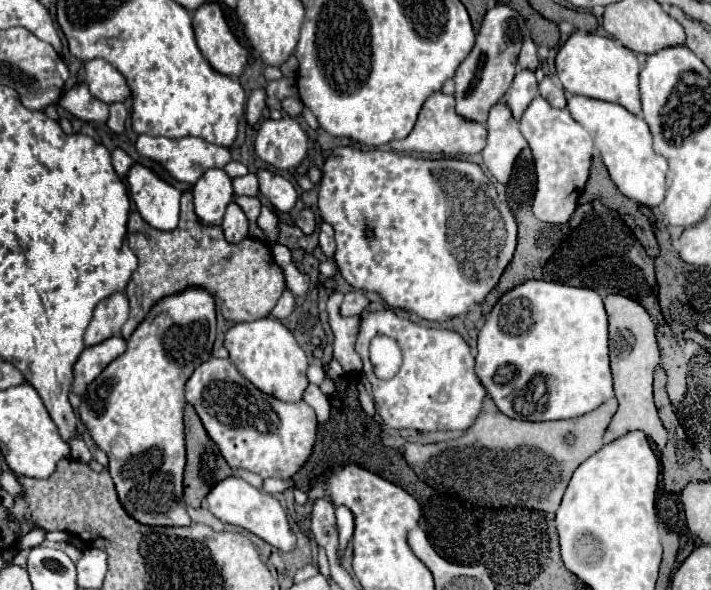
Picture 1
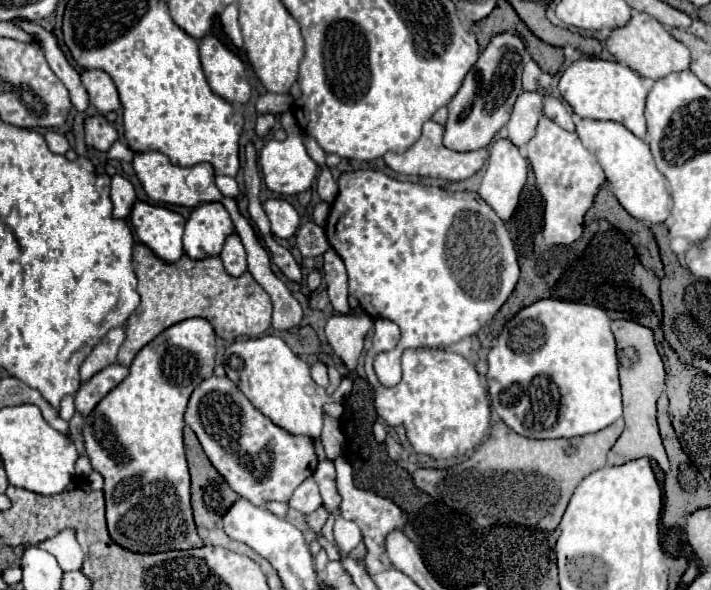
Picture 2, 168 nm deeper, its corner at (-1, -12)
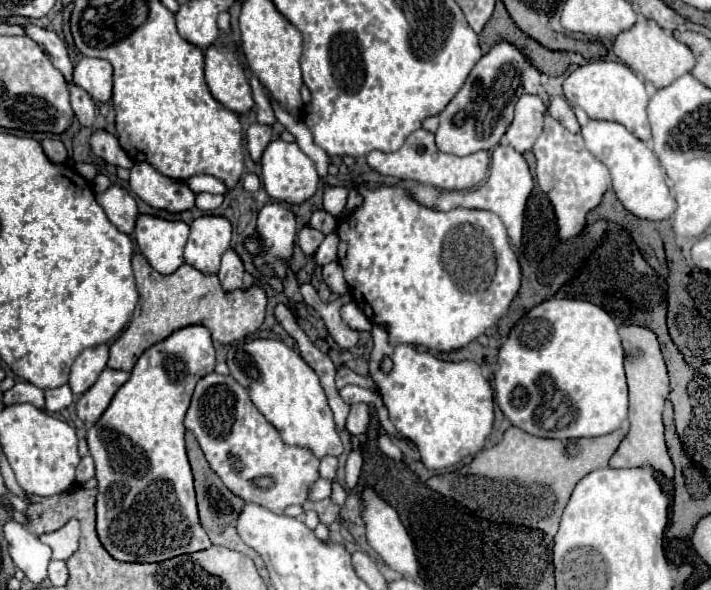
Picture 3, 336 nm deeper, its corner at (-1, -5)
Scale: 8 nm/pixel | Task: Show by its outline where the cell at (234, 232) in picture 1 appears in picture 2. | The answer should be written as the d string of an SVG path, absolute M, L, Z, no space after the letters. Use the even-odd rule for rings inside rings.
M232 232L232 236L228 236L228 240L224 242L220 258L222 258L228 274L232 274L232 276L244 274L244 270L248 266L246 264L246 250L244 250L244 244L236 232Z

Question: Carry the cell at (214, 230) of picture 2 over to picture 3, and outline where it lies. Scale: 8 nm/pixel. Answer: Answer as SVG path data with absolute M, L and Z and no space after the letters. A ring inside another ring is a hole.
M200 217L190 225L184 259L202 273L218 273L220 257L230 247L232 227L224 217Z

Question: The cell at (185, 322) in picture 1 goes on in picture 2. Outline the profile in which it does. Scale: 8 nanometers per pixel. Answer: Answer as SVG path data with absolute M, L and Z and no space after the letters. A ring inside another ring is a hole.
M188 318L158 334L134 358L130 374L112 388L86 416L84 444L92 468L104 476L106 522L114 542L132 552L166 552L202 546L190 510L190 476L186 466L182 430L184 410L192 390L212 376L216 358L216 332L206 318Z

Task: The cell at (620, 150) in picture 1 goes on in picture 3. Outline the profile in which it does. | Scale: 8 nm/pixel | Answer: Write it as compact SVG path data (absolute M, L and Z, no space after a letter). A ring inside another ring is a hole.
M590 121L586 127L582 127L580 135L584 137L588 151L610 169L616 197L632 215L648 221L662 221L676 211L676 199L670 195L660 161L650 147L636 139L624 125L614 121Z

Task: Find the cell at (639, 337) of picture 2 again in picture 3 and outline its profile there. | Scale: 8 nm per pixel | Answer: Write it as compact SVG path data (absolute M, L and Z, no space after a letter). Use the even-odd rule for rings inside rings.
M624 325L620 327L620 337L622 337L622 347L626 353L626 379L630 387L630 409L628 409L628 419L630 419L630 431L620 443L618 451L610 459L612 469L622 469L622 467L644 467L648 465L652 471L664 473L668 479L674 477L674 465L670 461L670 455L666 451L664 443L664 425L662 425L662 409L668 399L668 373L666 365L662 359L660 343L656 335L638 325Z

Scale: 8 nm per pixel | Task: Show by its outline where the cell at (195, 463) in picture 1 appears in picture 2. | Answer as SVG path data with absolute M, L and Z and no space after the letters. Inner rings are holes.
M190 426L184 428L184 444L186 444L186 458L188 458L188 468L190 468L190 476L192 476L192 510L194 510L194 522L202 528L214 528L220 518L224 516L224 512L232 506L232 502L238 498L236 492L226 486L224 478L220 476L220 472L212 466L212 462L208 460L208 456L204 454L196 434L192 432Z

